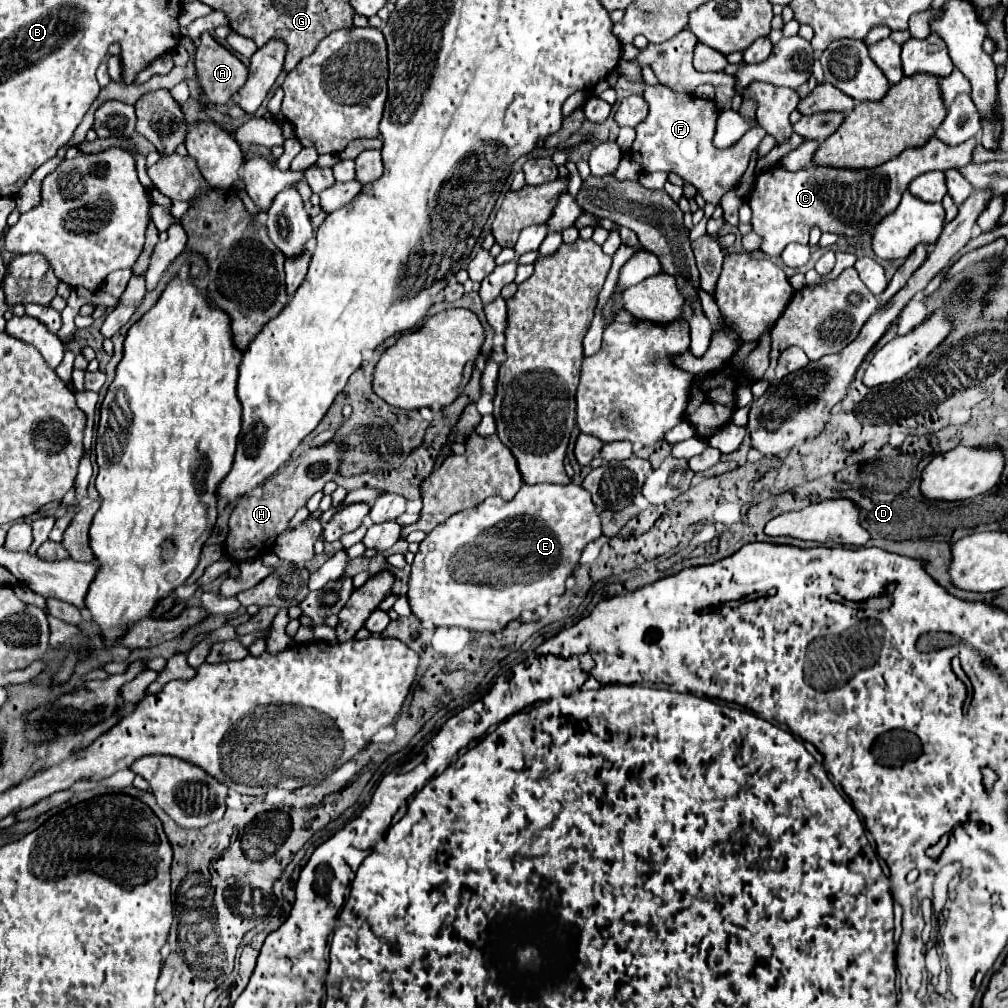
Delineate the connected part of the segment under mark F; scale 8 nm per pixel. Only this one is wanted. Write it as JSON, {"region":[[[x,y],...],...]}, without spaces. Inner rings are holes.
{"region":[[[621,60],[617,70],[633,86],[643,88],[641,96],[649,104],[647,118],[635,128],[637,138],[631,146],[633,160],[645,172],[677,172],[685,182],[693,184],[699,190],[705,202],[719,206],[723,194],[727,194],[745,174],[751,154],[765,138],[763,128],[753,126],[745,136],[741,136],[735,146],[719,150],[711,142],[715,134],[715,120],[719,114],[719,108],[713,100],[697,98],[693,94],[677,94],[671,92],[671,88],[667,88],[665,84],[647,84],[643,80],[643,64],[635,60]]]}

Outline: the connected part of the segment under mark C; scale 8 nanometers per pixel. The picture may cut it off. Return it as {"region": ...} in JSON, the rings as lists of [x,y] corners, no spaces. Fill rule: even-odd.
{"region":[[[933,136],[921,148],[903,150],[897,158],[891,158],[877,168],[863,170],[813,164],[799,172],[789,172],[783,164],[775,164],[769,172],[761,172],[757,176],[753,192],[747,200],[753,210],[753,232],[763,238],[761,252],[779,256],[791,242],[809,244],[809,232],[813,226],[819,226],[821,232],[833,232],[841,238],[871,234],[875,224],[879,224],[883,216],[889,216],[899,206],[899,200],[913,178],[931,170],[943,172],[969,164],[975,144],[975,138],[971,138],[959,146],[947,146]]]}

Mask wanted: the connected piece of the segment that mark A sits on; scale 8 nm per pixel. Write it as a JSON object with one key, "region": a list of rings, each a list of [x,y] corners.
{"region":[[[203,34],[195,52],[195,68],[201,90],[211,104],[227,104],[247,82],[249,72],[249,68],[211,34]]]}

